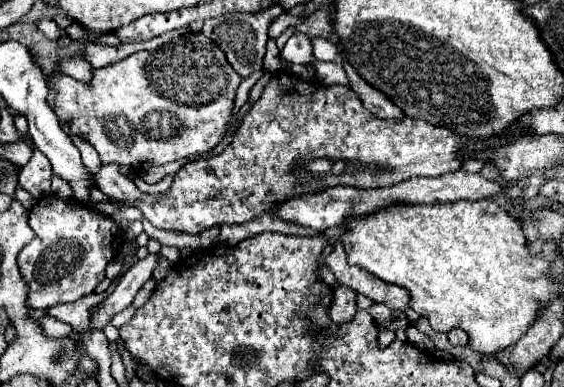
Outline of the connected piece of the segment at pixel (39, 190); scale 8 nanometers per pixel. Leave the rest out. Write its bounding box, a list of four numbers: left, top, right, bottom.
[17,150,53,198]

